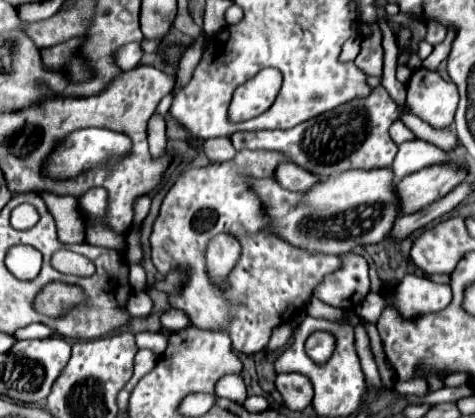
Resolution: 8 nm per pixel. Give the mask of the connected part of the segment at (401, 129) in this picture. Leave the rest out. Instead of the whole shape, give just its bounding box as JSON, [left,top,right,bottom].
[391,120,415,144]

